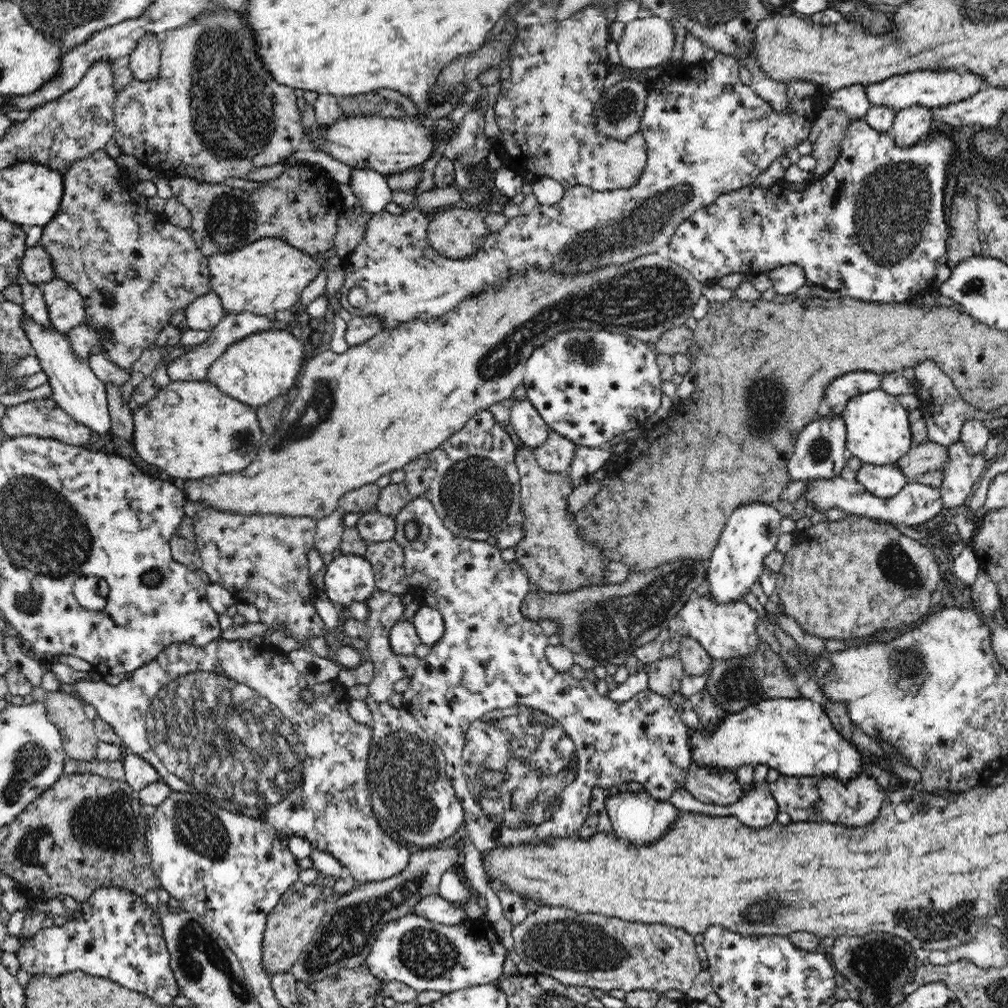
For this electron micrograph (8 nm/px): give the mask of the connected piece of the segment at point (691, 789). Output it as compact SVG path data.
M690 764L685 789L702 804L730 806L738 802L745 785L740 785L734 772L708 772L705 766Z

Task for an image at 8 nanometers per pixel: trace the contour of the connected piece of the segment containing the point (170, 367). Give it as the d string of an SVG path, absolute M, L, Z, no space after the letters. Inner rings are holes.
M246 312L246 314L225 314L215 327L215 330L212 330L212 333L209 334L210 337L205 342L202 342L199 346L191 347L191 349L188 349L184 354L176 357L166 365L166 374L172 382L206 381L210 366L222 356L228 346L242 340L242 338L250 336L250 334L255 334L256 332L262 332L264 330L289 330L289 332L293 332L300 336L294 329L286 327L285 324L281 324L279 321L278 323L272 324L268 321L266 316L254 316L249 312Z

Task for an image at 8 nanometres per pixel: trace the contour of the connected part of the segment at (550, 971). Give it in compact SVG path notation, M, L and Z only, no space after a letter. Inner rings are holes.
M538 908L538 910L531 912L520 924L511 926L511 935L514 939L513 950L520 957L520 960L532 966L538 974L548 975L566 986L575 986L576 988L600 989L607 993L611 990L624 990L626 993L634 992L634 990L653 990L658 994L665 994L668 990L677 990L684 994L691 990L696 976L702 970L701 961L694 949L696 944L693 941L694 935L673 926L626 922L620 920L620 918L606 918L606 916L600 916L600 914L576 914L572 910L562 910L562 908Z

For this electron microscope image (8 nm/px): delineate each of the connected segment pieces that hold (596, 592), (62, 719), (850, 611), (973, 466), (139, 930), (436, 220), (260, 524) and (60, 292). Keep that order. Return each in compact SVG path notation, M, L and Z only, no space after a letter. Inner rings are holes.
M678 560L672 564L662 564L660 568L646 570L642 573L630 573L622 582L609 585L581 586L576 590L565 593L544 591L530 592L524 599L521 613L530 621L537 624L540 620L549 620L557 624L559 644L569 648L573 661L584 669L610 664L625 664L626 659L634 654L646 642L650 642L660 630L668 626L668 620L682 610L688 602L688 596L699 586L703 587L706 574L704 560Z
M63 691L49 692L44 707L48 719L61 734L65 756L86 762L96 758L96 748L101 741L94 724L86 717L80 697Z
M853 515L849 519L838 522L822 520L817 525L812 525L808 528L803 536L795 536L795 544L786 553L784 566L780 568L780 572L778 572L778 576L776 576L777 584L775 592L777 592L782 602L782 608L784 608L782 612L795 618L806 632L815 634L821 639L854 639L864 635L880 634L881 632L900 627L901 624L906 624L906 622L915 622L930 614L933 611L930 605L930 598L932 598L932 594L936 592L936 586L938 586L938 582L940 582L940 576L941 570L934 561L933 551L930 551L928 547L900 533L900 531L892 525L886 525L884 522L878 522L868 517Z
M960 440L946 446L947 461L943 466L941 497L943 506L954 508L964 504L974 484L984 475L991 462L984 457L984 450L970 454Z
M100 888L82 903L82 911L77 915L69 915L61 927L55 925L41 928L32 938L25 939L17 952L20 966L27 974L56 975L80 970L92 976L106 977L130 990L145 994L158 1004L171 1004L171 1000L179 995L176 979L170 966L170 954L163 937L161 914L154 913L151 906L133 894L126 894L121 888Z
M464 205L442 209L429 220L429 244L445 258L473 258L490 234L484 214Z
M199 508L192 519L203 562L201 568L207 572L211 583L221 584L238 601L254 604L260 621L291 628L305 648L309 648L304 641L306 637L327 633L314 610L315 590L308 585L310 570L306 552L313 548L316 520L278 514L246 516L209 508Z
M54 278L39 285L46 303L51 326L61 334L68 335L85 322L83 298L63 280Z

